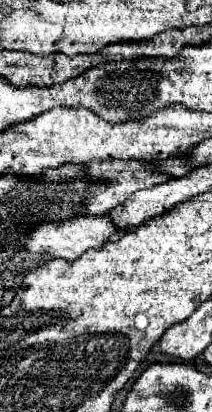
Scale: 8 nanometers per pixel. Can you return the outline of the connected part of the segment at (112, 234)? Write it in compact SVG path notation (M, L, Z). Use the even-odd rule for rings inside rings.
M75 216L63 222L41 222L37 226L33 226L33 230L29 230L27 234L27 244L25 250L27 252L35 252L35 254L51 254L53 258L63 258L67 262L77 260L85 250L95 248L99 250L105 242L121 238L121 230L117 230L111 222L109 216Z

